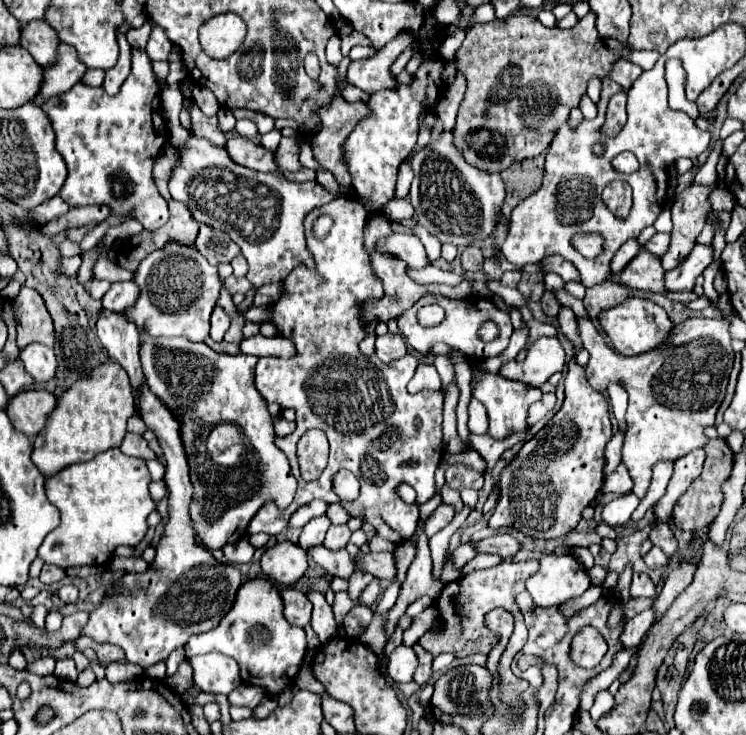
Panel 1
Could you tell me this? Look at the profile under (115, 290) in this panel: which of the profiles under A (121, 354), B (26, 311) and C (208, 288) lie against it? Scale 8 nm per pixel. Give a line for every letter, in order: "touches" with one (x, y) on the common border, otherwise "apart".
A: touches (112, 311)
B: apart
C: touches (137, 296)

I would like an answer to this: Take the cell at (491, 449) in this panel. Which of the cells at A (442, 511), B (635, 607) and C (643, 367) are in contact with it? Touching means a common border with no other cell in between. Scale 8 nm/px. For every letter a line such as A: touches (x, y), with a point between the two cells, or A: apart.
A: apart
B: apart
C: apart

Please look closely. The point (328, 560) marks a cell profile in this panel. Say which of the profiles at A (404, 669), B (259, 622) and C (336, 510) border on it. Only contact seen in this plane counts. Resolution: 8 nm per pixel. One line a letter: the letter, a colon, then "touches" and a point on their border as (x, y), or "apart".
A: apart
B: apart
C: apart

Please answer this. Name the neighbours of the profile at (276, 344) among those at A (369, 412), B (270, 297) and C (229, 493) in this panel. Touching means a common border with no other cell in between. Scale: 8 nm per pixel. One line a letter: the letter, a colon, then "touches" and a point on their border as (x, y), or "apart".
A: touches (279, 356)
B: apart
C: touches (250, 354)

